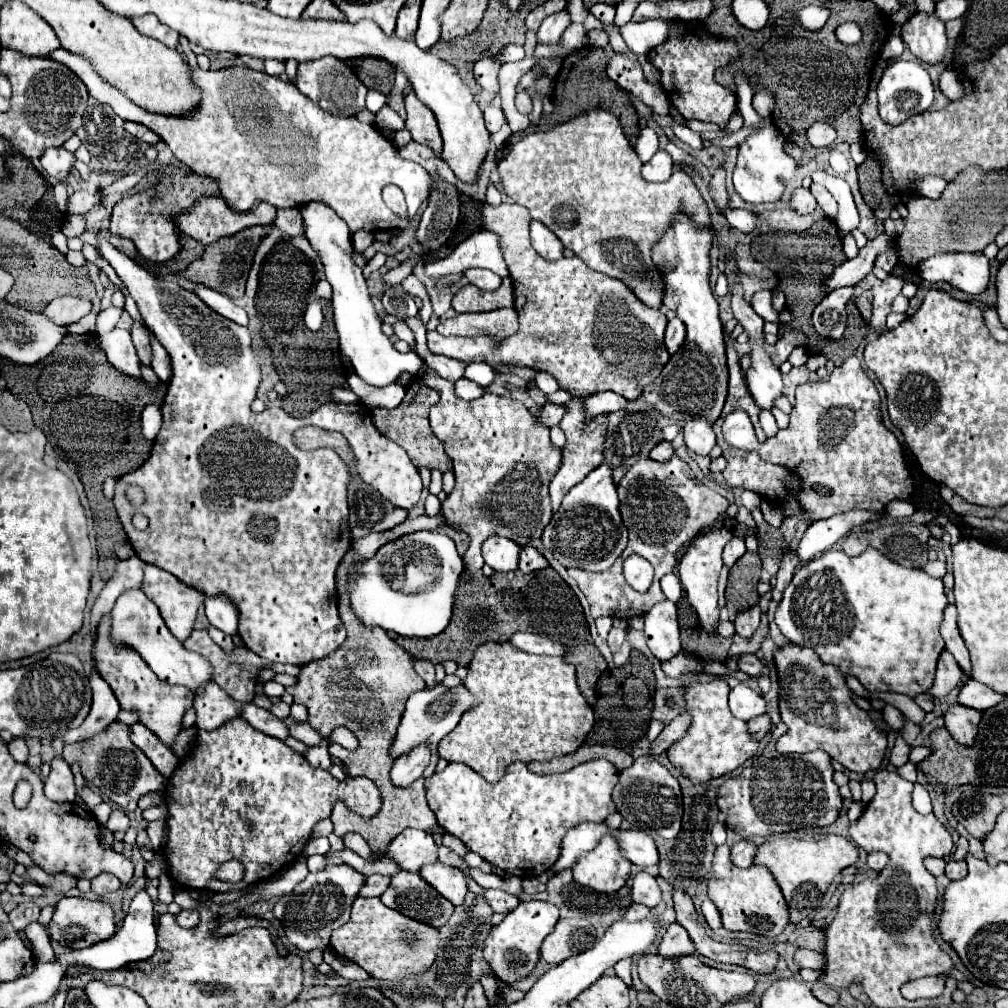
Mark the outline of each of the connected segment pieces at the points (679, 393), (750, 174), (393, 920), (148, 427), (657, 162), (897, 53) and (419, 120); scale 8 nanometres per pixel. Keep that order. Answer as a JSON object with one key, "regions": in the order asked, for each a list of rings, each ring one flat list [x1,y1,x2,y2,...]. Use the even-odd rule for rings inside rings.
{"regions":[[[677,212,671,228,667,228,663,240,655,242,655,250,651,254,665,280,663,304,669,310,675,310,677,318,683,320,687,326,687,338,679,352,669,358,657,382,643,390,643,396,663,416,683,422,703,418,713,424,719,418,727,396,729,372,725,360,723,324,719,320,719,304,709,288,711,232,711,226,699,228,685,212],[653,386,657,386,659,392,653,392]],[[767,124,759,128,757,132,753,132,747,138,747,142,739,146,737,168,733,172,733,184,745,202,751,202,751,204,777,202,783,196,787,182,797,174,799,169,797,162,785,154,783,142,785,138,781,136,781,132,773,124]],[[357,896,349,922,333,932,331,946,339,956,365,968,369,976,397,982,417,976,433,964,439,948,439,930,387,908,379,898]],[[151,404,143,410,143,434,153,440,161,428,161,404]],[[657,150,655,156,643,164,643,178,649,182,665,182,671,176,671,168,673,168,673,160,665,150]],[[891,36,889,40,887,40,887,44,883,46,883,50,881,50,881,58,885,58,885,60,895,60,895,58,901,58,901,54,903,54,903,40,899,38,899,36]],[[413,92,405,98,405,108,407,108,405,128,411,132,413,140,429,146,435,152,435,156,441,156,443,142,433,112]]]}

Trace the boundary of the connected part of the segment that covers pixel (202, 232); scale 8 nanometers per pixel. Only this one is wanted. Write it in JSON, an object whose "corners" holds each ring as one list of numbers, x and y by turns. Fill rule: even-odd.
{"corners":[[202,197,195,206,191,206,185,214,179,214,177,216,177,224,179,224,179,230,195,240,199,240,201,244,211,244,215,240,219,240,221,236,231,236,235,234,237,230,243,230,245,228,255,226,267,226,267,224,273,224,273,220,276,218,277,209,267,202,260,202,257,208,248,214,237,214,232,211,225,203,225,201,219,197]]}

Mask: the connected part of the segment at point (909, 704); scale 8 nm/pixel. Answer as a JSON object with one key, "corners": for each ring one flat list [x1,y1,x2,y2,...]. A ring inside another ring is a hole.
{"corners":[[869,692,868,699,879,699,886,704,895,706,908,720,916,724,920,724,927,714,915,704,912,698,902,694,891,692]]}

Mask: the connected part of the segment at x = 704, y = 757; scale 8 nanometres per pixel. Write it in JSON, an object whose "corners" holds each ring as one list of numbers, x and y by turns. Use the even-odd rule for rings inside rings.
{"corners":[[693,672,683,674,681,678,687,688,685,702,689,706,687,712,693,714,693,724,687,734,667,750,667,758,675,768,681,770,685,778,689,778,693,784,701,784,739,768,757,752,757,740,751,738,747,724,731,714,727,706,729,686,725,680,709,680,701,684,691,676]]}

